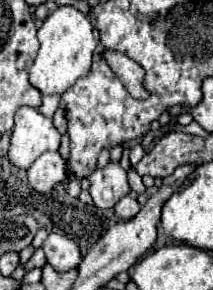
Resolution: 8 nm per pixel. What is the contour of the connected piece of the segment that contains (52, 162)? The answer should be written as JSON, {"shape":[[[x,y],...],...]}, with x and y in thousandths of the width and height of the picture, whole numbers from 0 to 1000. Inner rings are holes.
{"shape":[[[272,521],[197,528],[131,583],[141,645],[188,666],[216,666],[263,631],[291,631],[300,603],[310,603],[310,548]]]}

